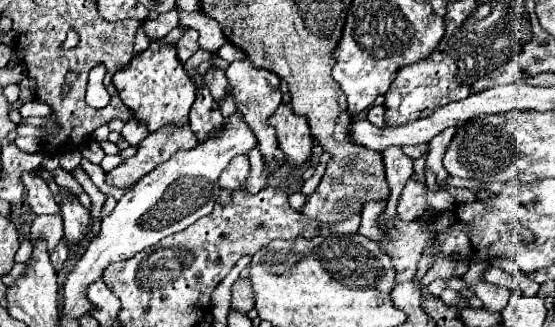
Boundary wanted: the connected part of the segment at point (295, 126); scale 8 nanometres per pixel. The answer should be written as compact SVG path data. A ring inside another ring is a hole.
M280 103L268 123L276 129L280 149L288 155L286 161L292 165L302 165L312 153L312 133L306 117L296 115L290 105Z

